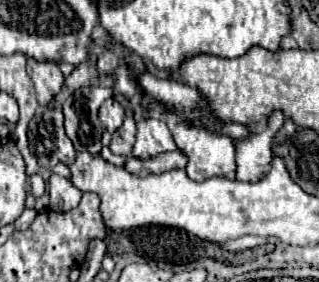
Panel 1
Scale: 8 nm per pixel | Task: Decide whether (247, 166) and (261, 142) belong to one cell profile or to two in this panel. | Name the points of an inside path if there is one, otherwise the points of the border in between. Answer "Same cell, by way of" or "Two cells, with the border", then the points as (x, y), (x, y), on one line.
Same cell, by way of (251, 154)

